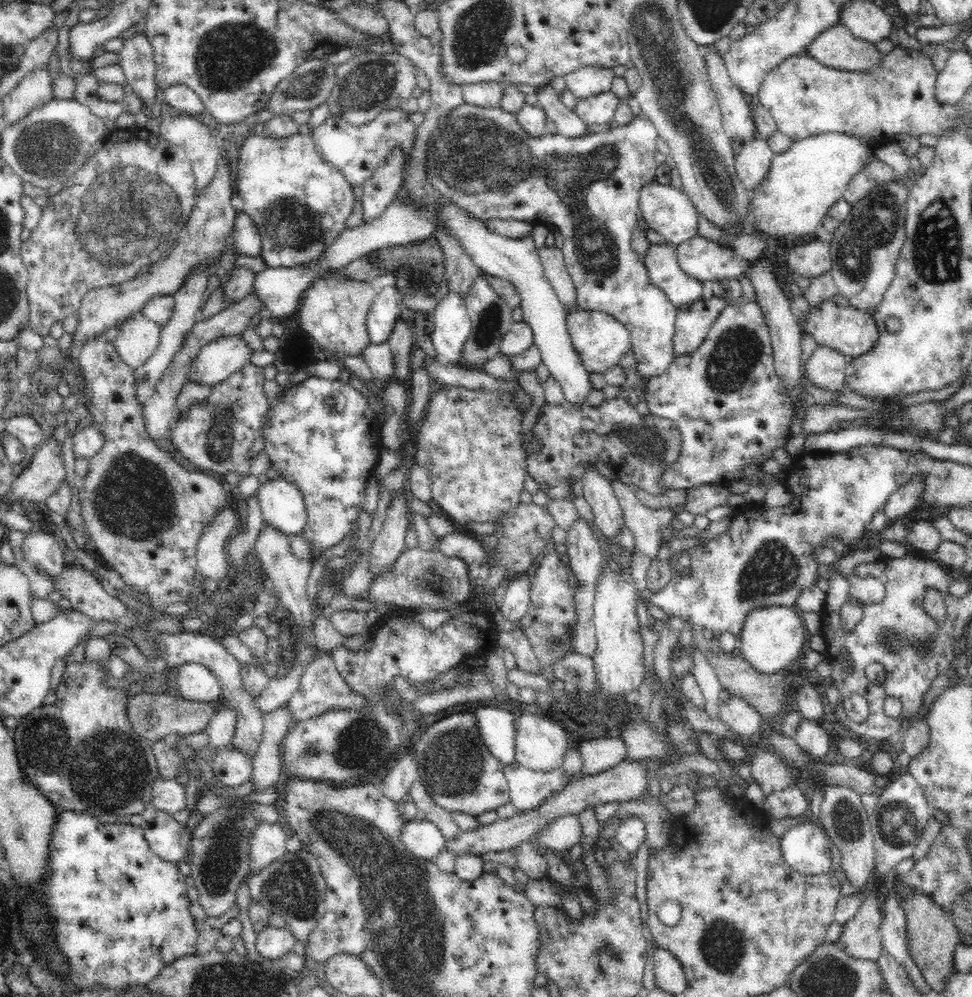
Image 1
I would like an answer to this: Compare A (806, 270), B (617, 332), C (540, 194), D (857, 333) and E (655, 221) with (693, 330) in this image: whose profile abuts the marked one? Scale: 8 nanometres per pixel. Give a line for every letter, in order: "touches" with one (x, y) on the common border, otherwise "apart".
A: apart
B: apart
C: touches (674, 332)
D: apart
E: apart

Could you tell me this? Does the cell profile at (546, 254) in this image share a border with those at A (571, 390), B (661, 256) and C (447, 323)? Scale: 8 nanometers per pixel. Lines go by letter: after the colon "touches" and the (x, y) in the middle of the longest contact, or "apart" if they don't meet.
A: touches (548, 281)
B: apart
C: apart

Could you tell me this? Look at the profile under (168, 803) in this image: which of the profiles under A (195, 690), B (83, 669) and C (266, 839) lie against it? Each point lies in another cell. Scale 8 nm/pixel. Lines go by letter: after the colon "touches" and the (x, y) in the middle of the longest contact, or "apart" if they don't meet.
A: apart
B: touches (152, 788)
C: apart

